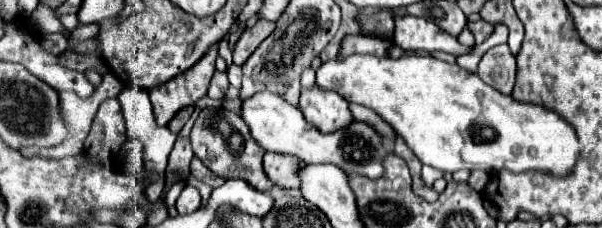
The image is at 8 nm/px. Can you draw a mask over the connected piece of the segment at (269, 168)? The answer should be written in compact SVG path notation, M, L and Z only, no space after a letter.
M267 152L263 158L263 166L273 184L277 184L281 188L299 188L301 186L299 172L307 166L307 162L303 162L291 154L281 156L275 152Z

